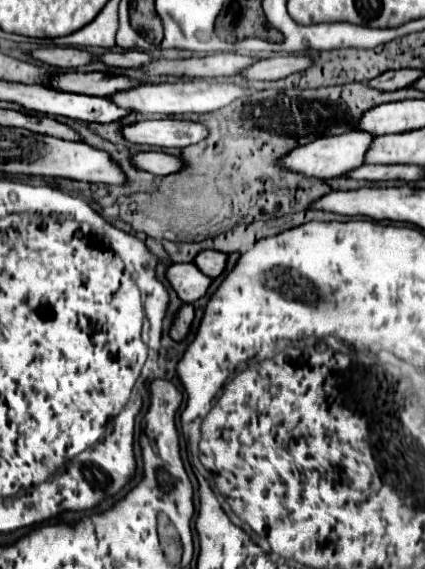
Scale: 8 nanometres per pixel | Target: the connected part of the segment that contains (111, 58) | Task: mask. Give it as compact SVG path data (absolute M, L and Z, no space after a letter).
M123 51L123 53L105 53L103 57L97 57L99 61L111 65L111 67L141 67L147 63L153 63L157 57L143 53L143 51Z

